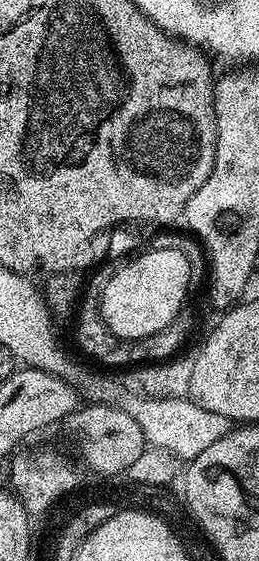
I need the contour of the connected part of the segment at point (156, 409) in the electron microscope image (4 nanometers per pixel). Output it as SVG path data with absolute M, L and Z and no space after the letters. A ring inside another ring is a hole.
M145 396L141 406L133 413L147 445L166 450L186 462L208 450L209 446L226 437L234 428L234 422L226 415L215 414L205 405L185 398Z

